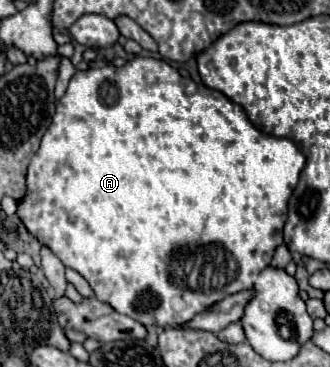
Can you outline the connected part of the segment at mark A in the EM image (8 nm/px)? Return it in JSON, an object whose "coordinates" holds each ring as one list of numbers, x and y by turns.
{"coordinates":[[135,58,121,68,89,68,79,70,71,78,69,88,57,102,57,112,41,138,41,146,29,162,27,192,23,200,19,200,17,204,17,216,21,218,27,232,39,240,39,244,47,246,55,256,59,256,65,268,79,272,89,282,89,286,95,292,95,298,109,304,115,312,141,322,143,326,175,328,191,322,197,314,211,310,223,298,253,288,257,276,271,264,275,248,283,244,287,202,299,182,303,166,305,156,289,138,277,138,257,130,249,122,245,110,239,104,231,102,225,94,219,94,217,90,211,90,203,84,195,84,191,78,183,78,175,68,171,68,163,60]]}

